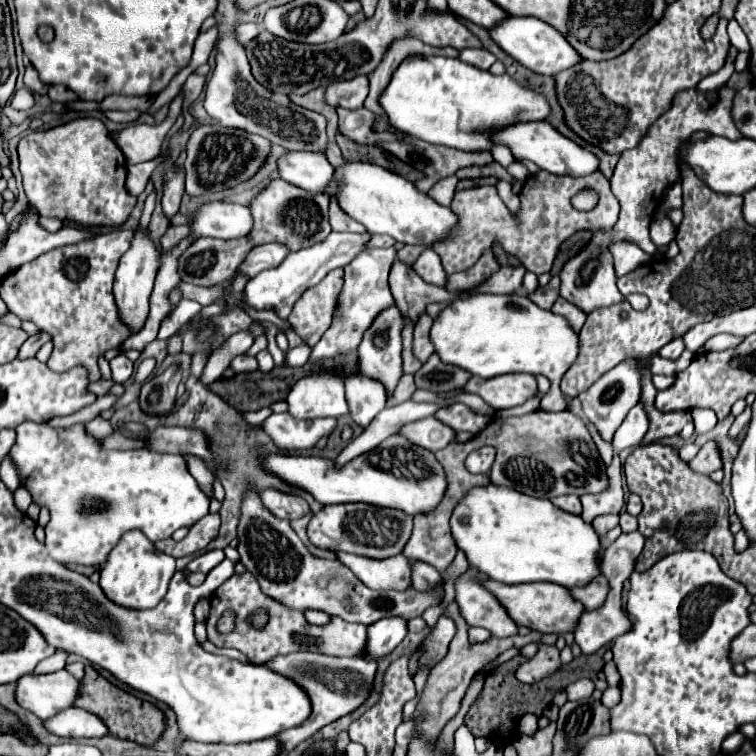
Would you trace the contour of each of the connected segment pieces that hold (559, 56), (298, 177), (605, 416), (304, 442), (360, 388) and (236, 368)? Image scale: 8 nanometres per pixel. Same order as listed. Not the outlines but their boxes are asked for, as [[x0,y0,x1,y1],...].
[[490,17,582,75],[276,153,334,193],[580,361,640,443],[262,413,336,449],[346,373,386,427],[230,355,258,373]]

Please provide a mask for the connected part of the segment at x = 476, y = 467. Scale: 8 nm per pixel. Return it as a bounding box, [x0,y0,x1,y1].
[466,447,496,475]

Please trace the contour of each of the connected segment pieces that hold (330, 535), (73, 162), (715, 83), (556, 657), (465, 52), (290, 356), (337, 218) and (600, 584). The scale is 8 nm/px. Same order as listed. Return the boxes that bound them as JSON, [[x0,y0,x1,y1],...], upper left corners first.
[[308,503,412,559],[18,117,136,229],[698,63,734,91],[516,643,562,683],[460,49,496,71],[286,345,312,367],[330,201,364,233],[568,577,608,609]]

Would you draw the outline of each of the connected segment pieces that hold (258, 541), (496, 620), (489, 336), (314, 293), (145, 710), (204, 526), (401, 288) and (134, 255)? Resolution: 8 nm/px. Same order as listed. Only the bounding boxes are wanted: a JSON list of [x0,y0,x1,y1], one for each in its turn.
[[238,491,442,625],[456,569,518,637],[430,293,578,409],[290,269,344,343],[74,665,164,745],[154,515,220,559],[390,261,454,325],[114,225,160,333]]

